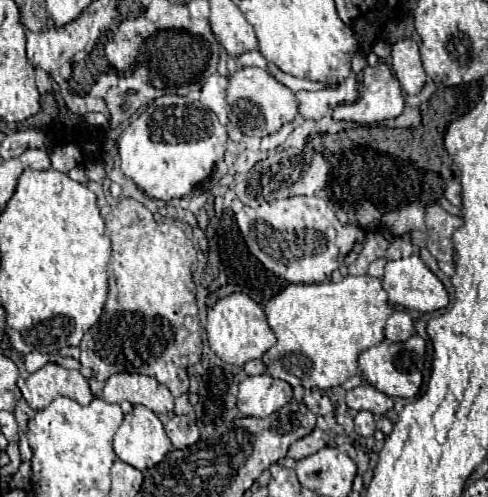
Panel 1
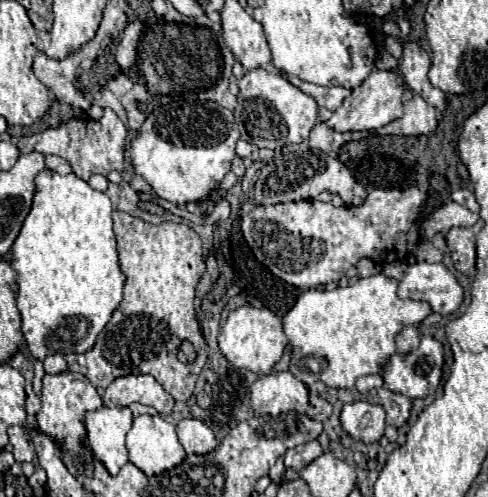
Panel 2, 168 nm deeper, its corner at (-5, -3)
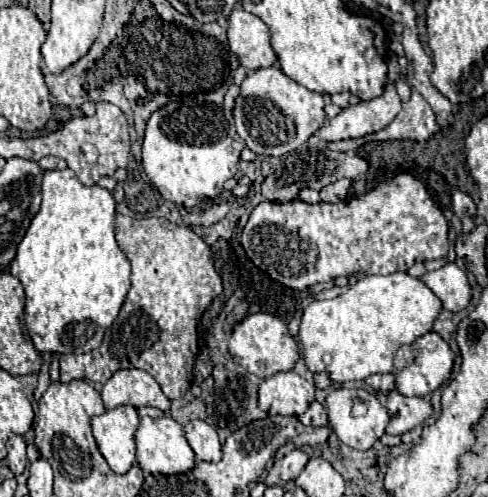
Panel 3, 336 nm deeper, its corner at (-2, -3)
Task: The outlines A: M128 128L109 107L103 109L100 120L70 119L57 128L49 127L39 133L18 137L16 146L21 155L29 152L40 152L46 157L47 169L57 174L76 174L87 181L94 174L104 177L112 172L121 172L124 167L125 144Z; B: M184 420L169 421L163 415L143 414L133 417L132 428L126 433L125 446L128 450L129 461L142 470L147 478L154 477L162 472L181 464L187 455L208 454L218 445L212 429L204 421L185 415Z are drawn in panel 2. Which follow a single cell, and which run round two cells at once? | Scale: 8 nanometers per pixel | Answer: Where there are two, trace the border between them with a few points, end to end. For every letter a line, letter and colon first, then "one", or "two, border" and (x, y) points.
A: two, border (46, 157), (49, 154), (60, 155), (69, 164), (73, 172)
B: two, border (175, 422), (174, 429), (177, 440), (186, 455)

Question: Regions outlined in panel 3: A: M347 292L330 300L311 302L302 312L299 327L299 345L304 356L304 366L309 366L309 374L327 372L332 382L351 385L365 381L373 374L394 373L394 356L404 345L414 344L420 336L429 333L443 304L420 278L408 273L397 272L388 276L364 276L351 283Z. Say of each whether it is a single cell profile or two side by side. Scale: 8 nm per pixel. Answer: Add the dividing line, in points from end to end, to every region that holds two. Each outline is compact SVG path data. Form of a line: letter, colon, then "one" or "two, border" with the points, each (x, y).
A: one

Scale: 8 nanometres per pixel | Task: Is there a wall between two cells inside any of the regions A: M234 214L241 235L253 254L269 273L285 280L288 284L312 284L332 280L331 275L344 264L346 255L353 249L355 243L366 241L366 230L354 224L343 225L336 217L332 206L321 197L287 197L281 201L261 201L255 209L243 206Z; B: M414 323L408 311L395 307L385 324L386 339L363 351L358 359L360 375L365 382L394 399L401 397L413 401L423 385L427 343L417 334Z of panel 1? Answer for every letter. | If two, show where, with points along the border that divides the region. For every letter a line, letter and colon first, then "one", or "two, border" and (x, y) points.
A: one
B: two, border (416, 334), (412, 334), (402, 342), (394, 342), (386, 337)

